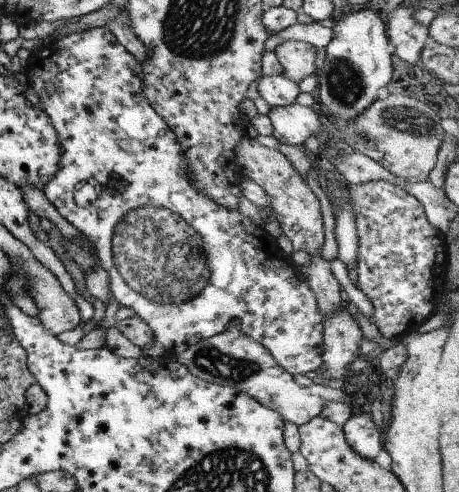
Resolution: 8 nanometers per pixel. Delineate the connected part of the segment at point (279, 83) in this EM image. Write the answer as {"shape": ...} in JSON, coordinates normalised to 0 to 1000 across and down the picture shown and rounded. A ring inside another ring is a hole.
{"shape":[[[619,150],[571,152],[562,171],[564,191],[590,217],[612,217],[645,209],[654,191],[649,167],[641,167]]]}

